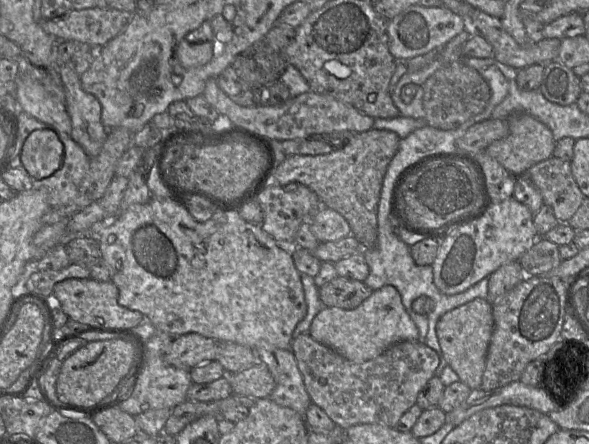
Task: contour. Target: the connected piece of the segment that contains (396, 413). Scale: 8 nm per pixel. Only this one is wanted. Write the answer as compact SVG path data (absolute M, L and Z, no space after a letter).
M309 333L292 339L290 350L302 374L311 401L341 427L380 424L395 428L401 416L416 404L417 396L435 375L438 354L418 341L396 343L374 359L354 363L332 348L314 340Z

